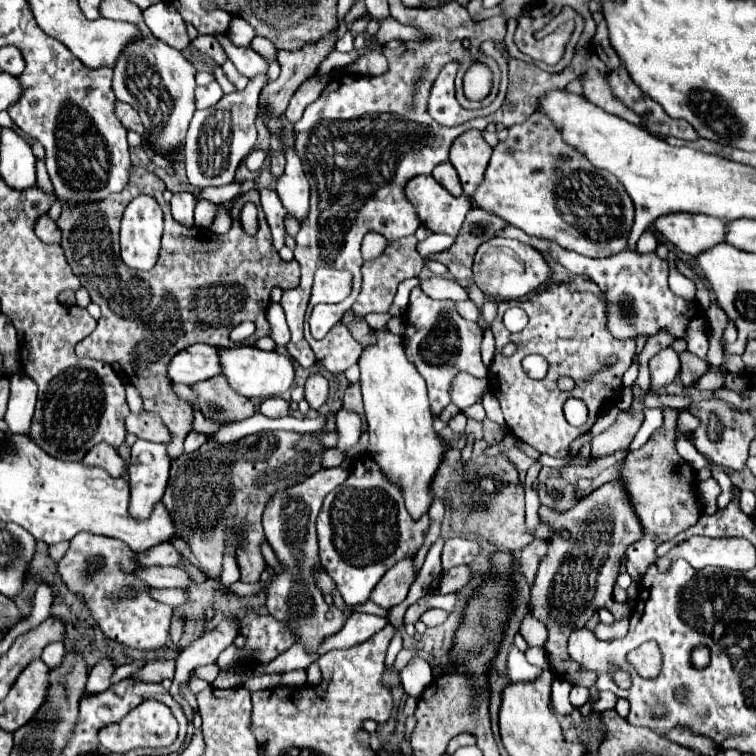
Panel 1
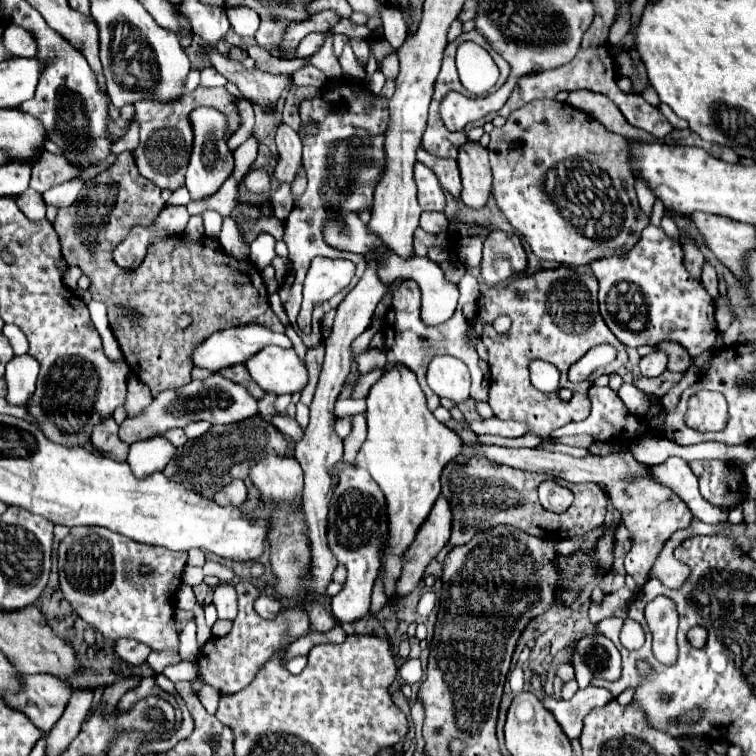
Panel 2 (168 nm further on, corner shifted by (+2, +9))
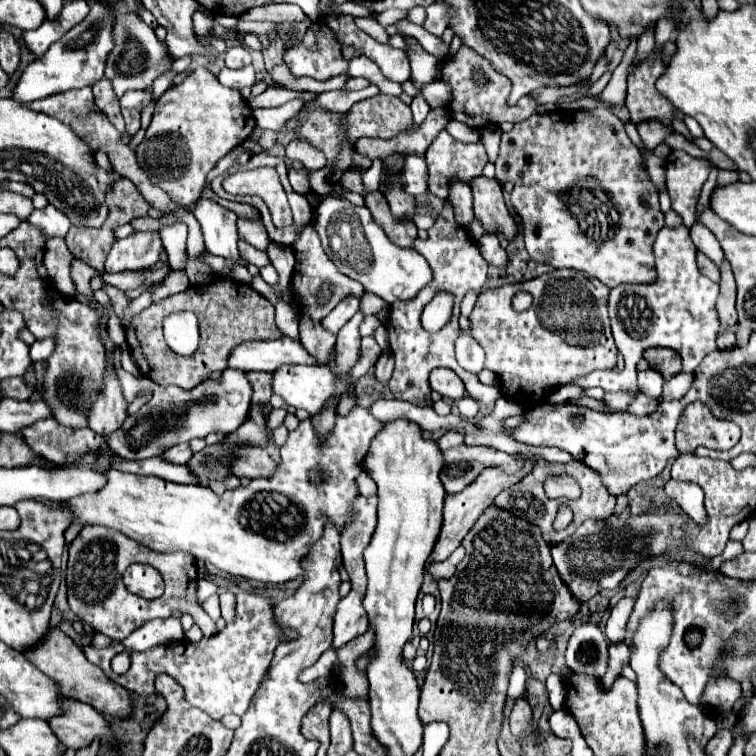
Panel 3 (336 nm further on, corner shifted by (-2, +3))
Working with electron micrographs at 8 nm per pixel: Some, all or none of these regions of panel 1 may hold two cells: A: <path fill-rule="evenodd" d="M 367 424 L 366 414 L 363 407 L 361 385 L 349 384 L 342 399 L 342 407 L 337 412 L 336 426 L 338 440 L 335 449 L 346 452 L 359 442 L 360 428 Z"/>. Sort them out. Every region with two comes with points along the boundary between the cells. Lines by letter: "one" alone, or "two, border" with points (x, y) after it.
A: two, border (341, 409), (355, 412), (363, 423)

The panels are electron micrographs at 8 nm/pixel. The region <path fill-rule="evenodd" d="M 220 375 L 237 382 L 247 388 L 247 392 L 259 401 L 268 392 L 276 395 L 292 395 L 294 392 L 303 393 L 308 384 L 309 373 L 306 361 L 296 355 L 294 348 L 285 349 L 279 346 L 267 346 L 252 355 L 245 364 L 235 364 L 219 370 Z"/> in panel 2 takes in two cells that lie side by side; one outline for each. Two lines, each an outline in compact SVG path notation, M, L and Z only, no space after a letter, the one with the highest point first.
M267 346L252 355L252 358L245 362L248 373L260 389L276 395L292 395L294 392L303 393L304 387L308 384L309 373L306 361L296 355L294 348L285 349L279 346Z
M235 364L228 368L223 368L222 370L219 370L219 373L232 380L232 382L237 382L238 384L245 386L247 392L257 401L264 398L264 395L267 394L266 391L260 389L260 386L257 386L256 382L252 380L245 364Z

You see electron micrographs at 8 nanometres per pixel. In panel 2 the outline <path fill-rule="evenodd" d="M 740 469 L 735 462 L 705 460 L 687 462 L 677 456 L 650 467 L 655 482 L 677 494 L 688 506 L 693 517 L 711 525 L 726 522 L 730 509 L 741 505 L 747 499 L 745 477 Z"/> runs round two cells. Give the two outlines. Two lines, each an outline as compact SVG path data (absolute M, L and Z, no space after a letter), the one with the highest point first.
M677 456L668 458L662 464L650 467L652 478L668 487L688 506L693 517L706 524L716 525L727 521L730 509L712 506L700 494L700 483L687 461Z
M687 462L700 483L700 494L712 506L732 509L747 499L744 473L735 462Z

